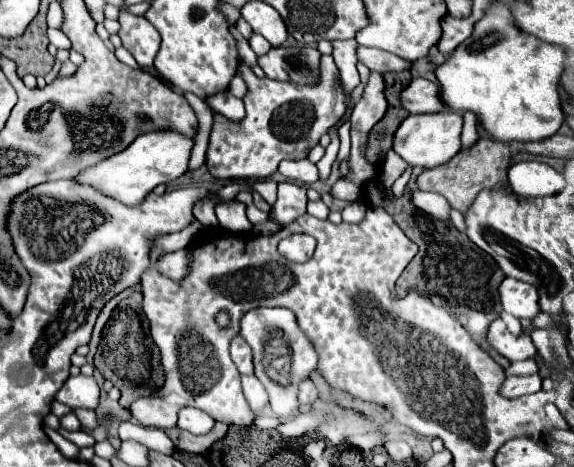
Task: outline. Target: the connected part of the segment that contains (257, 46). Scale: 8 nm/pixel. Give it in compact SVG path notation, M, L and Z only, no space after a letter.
M254 33L252 37L250 37L250 47L252 47L252 51L258 55L258 57L262 57L262 55L266 55L270 49L272 49L272 45L262 37L262 35L258 35L258 33Z

